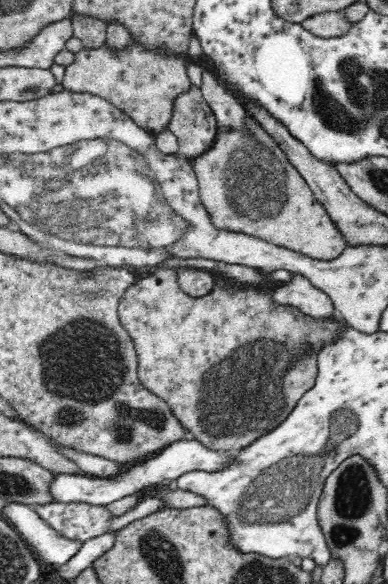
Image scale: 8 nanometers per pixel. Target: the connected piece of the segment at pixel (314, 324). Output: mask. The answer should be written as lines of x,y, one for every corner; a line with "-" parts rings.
157,268
153,273
140,275
135,285
131,285
121,301
119,301
119,320
121,326
129,332
133,346
137,350
137,376
139,381
149,391
157,394
170,405
175,417
185,426
189,435
200,441
212,451
237,453
245,450
253,441
263,437
265,433
273,431
277,425
281,425
283,419
289,417
289,413
295,409
297,401
315,385
318,373
317,355
321,353
321,347
329,341
335,341
341,333
341,322
335,318
314,318
305,315
301,310
290,305
279,305
273,301
271,289
259,289
247,285
239,285
238,288
214,282
213,289
203,297
191,297
187,295
177,282
177,270
175,268

